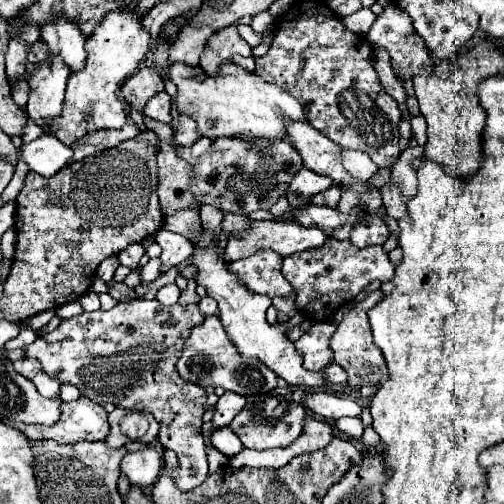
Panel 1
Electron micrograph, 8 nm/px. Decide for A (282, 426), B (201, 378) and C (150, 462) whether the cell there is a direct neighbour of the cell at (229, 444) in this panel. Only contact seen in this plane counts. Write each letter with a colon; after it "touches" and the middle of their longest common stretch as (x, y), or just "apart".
A: touches (236, 435)
B: apart
C: apart

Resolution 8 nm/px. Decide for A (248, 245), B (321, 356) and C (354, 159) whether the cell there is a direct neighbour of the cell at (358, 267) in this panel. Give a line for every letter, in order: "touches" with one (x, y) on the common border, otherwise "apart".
A: touches (307, 249)
B: touches (322, 321)
C: apart

